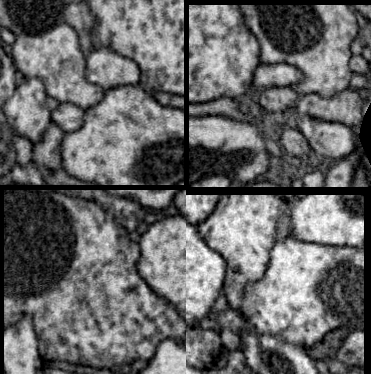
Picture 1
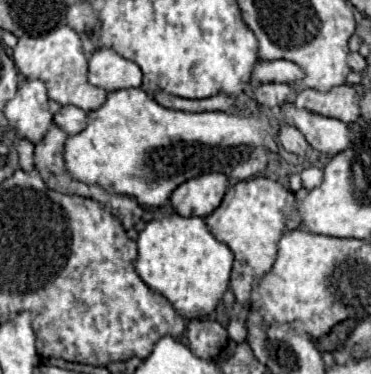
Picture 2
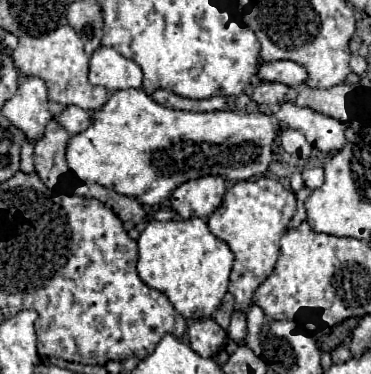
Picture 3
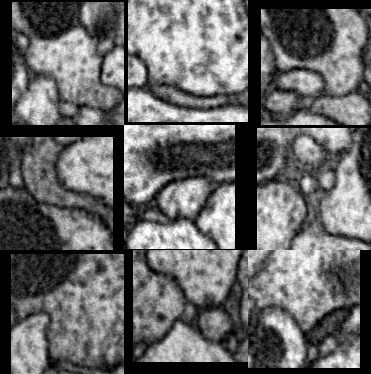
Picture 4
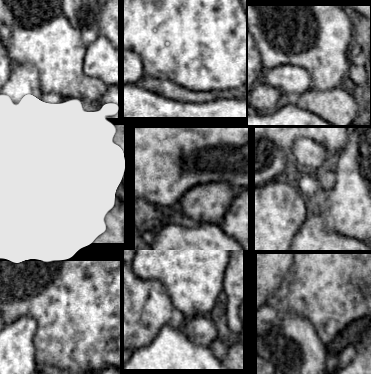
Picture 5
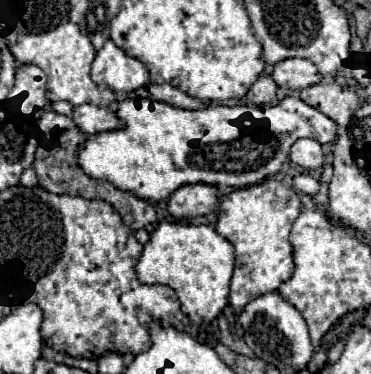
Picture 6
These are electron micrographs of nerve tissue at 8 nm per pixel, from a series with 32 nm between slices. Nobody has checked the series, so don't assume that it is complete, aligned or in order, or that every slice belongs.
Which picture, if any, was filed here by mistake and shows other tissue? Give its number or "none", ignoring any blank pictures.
none

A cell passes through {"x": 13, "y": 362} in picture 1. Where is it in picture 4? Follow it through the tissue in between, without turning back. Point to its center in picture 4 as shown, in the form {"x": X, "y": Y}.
{"x": 27, "y": 347}

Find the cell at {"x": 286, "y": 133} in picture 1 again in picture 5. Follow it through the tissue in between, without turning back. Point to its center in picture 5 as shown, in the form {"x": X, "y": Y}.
{"x": 309, "y": 153}

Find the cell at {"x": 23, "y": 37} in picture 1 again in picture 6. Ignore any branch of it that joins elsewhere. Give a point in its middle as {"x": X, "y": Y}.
{"x": 66, "y": 55}

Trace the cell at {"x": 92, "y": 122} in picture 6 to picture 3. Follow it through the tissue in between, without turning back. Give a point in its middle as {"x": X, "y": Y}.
{"x": 75, "y": 120}

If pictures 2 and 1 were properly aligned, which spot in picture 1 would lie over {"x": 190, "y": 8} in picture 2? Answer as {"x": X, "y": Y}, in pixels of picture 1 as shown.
{"x": 193, "y": 12}

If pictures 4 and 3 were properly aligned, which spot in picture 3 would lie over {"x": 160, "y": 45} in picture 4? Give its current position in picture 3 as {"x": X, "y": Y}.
{"x": 156, "y": 48}

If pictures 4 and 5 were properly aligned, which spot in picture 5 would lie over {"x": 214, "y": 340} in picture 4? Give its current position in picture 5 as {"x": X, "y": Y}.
{"x": 201, "y": 348}

